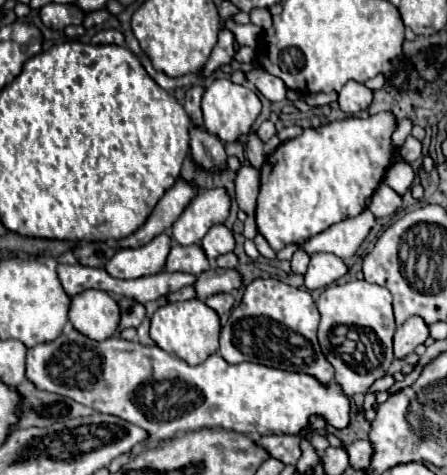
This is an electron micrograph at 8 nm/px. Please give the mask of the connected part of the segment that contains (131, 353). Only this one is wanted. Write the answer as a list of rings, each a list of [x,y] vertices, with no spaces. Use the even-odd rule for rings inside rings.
[[[71,323],[65,327],[63,335],[59,335],[55,341],[43,343],[43,345],[35,345],[35,347],[31,347],[31,349],[27,351],[27,379],[33,381],[33,385],[35,385],[37,389],[45,389],[45,391],[49,391],[49,393],[57,393],[57,395],[69,397],[69,399],[73,399],[73,401],[77,401],[77,403],[83,403],[83,405],[87,405],[87,407],[93,407],[93,405],[95,405],[95,411],[99,411],[99,413],[109,413],[109,415],[121,417],[121,419],[125,419],[125,421],[129,421],[129,423],[133,423],[133,425],[145,429],[145,431],[149,433],[149,443],[161,443],[161,441],[173,439],[173,437],[175,437],[177,433],[181,433],[181,431],[197,431],[197,429],[203,429],[203,427],[207,427],[207,429],[221,427],[221,429],[237,431],[237,433],[243,433],[243,435],[249,435],[249,437],[281,435],[281,433],[299,433],[299,431],[307,425],[307,421],[309,421],[309,417],[311,417],[313,413],[321,415],[329,425],[333,425],[333,427],[337,427],[337,429],[343,429],[343,427],[349,425],[349,413],[351,413],[351,409],[349,409],[349,399],[341,393],[339,385],[335,385],[335,383],[331,383],[329,387],[325,387],[325,385],[321,385],[315,377],[309,377],[309,375],[303,375],[303,373],[291,373],[291,371],[271,369],[271,367],[257,365],[257,363],[237,363],[237,365],[229,365],[219,353],[213,353],[213,355],[211,355],[207,361],[203,361],[201,365],[191,367],[191,365],[187,365],[185,361],[181,361],[179,357],[175,357],[175,355],[163,351],[163,349],[157,347],[157,345],[151,345],[151,347],[149,347],[149,345],[141,345],[141,343],[137,343],[137,341],[125,341],[125,339],[121,339],[121,337],[109,337],[109,339],[105,339],[105,341],[101,341],[101,343],[99,343],[99,341],[93,341],[93,339],[85,337],[83,333],[79,333]]]

